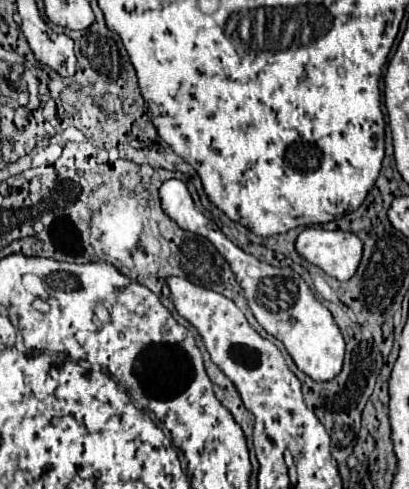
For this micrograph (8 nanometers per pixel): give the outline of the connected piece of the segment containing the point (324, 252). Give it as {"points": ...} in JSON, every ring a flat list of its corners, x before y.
{"points":[[306,227,296,239,296,251,338,281,348,281,362,259,362,241,354,233]]}

